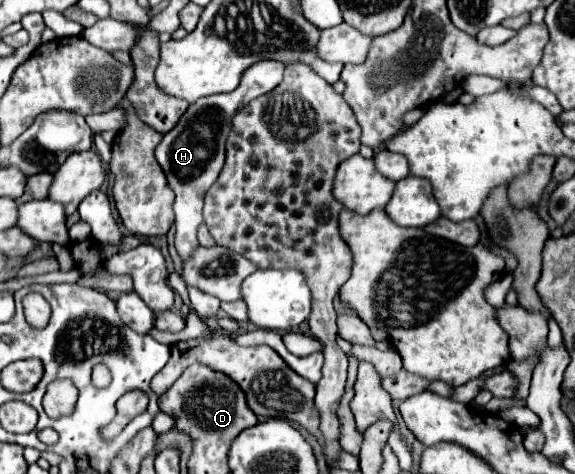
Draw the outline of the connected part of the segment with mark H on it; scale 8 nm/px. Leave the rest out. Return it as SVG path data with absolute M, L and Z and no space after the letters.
M260 60L246 68L240 78L240 86L230 94L214 94L196 100L182 114L178 124L164 134L162 142L156 146L156 160L162 166L170 188L176 194L174 200L174 224L176 224L176 250L182 258L190 256L190 250L198 246L196 230L202 224L202 200L206 190L218 178L224 164L224 142L230 134L230 120L238 108L246 106L250 100L268 94L282 82L284 64L278 60Z

